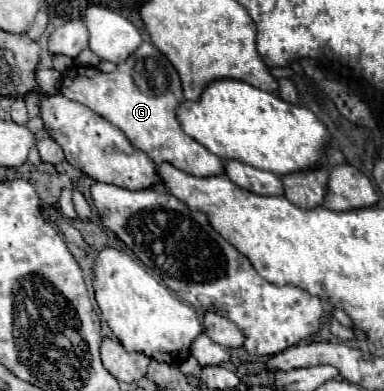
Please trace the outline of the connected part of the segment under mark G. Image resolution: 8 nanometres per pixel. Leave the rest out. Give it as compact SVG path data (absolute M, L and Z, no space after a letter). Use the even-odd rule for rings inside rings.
M143 42L115 72L105 74L91 66L73 66L67 70L59 92L75 102L85 104L113 126L121 128L129 142L143 150L157 166L163 162L191 176L223 174L223 160L211 154L205 146L189 138L175 120L175 108L183 100L181 82L171 62L149 42Z

